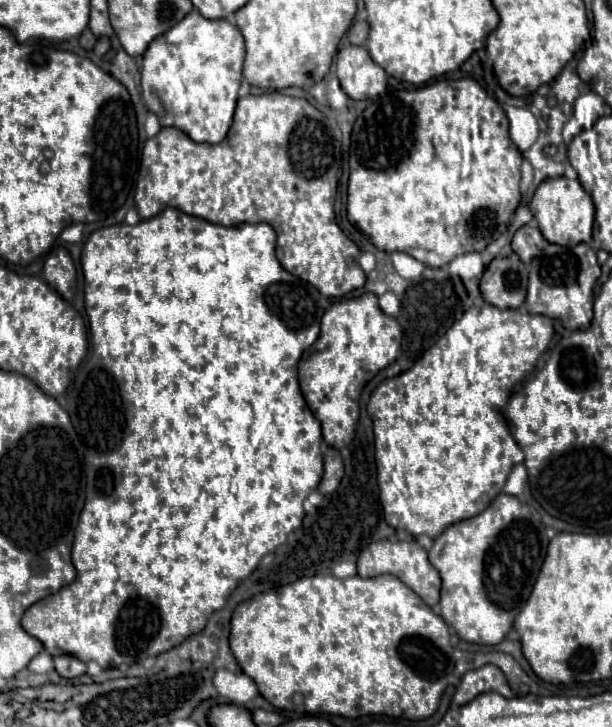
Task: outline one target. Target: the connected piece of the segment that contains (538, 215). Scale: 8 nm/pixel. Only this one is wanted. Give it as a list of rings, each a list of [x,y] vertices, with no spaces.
[[[556,177],[556,179],[542,181],[530,201],[530,211],[532,211],[534,219],[538,221],[540,231],[544,233],[544,237],[550,243],[570,247],[570,245],[592,241],[594,203],[592,203],[592,197],[582,189],[578,179]]]

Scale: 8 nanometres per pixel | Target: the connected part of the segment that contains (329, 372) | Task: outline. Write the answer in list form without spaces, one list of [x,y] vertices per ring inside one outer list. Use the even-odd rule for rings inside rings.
[[[374,293],[332,303],[322,317],[320,329],[318,341],[300,359],[300,389],[314,417],[322,425],[324,441],[336,449],[342,449],[352,441],[356,431],[360,393],[378,371],[396,361],[402,329],[394,317],[380,309]]]

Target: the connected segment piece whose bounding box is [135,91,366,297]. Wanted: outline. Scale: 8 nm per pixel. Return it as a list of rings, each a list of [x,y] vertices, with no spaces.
[[[278,91],[274,93],[262,93],[262,95],[248,95],[248,97],[240,97],[238,105],[236,105],[236,113],[234,113],[234,123],[226,135],[226,139],[218,145],[204,145],[204,143],[196,143],[192,141],[184,131],[176,129],[176,127],[162,127],[162,131],[148,139],[142,151],[142,167],[140,167],[140,179],[137,180],[135,192],[135,205],[142,219],[150,219],[156,213],[160,213],[164,207],[176,207],[188,215],[206,219],[210,223],[218,223],[218,225],[238,225],[240,223],[268,223],[274,227],[276,235],[278,235],[278,243],[276,243],[276,255],[282,263],[282,267],[286,271],[290,271],[292,275],[300,277],[302,281],[308,281],[310,285],[314,285],[322,295],[326,297],[344,297],[346,293],[362,287],[366,283],[366,273],[360,267],[360,249],[342,233],[342,229],[336,223],[336,215],[334,215],[334,195],[336,195],[336,187],[338,187],[338,163],[334,157],[334,129],[330,125],[328,119],[324,119],[324,115],[306,99],[296,99],[296,97],[288,97],[282,95]]]

